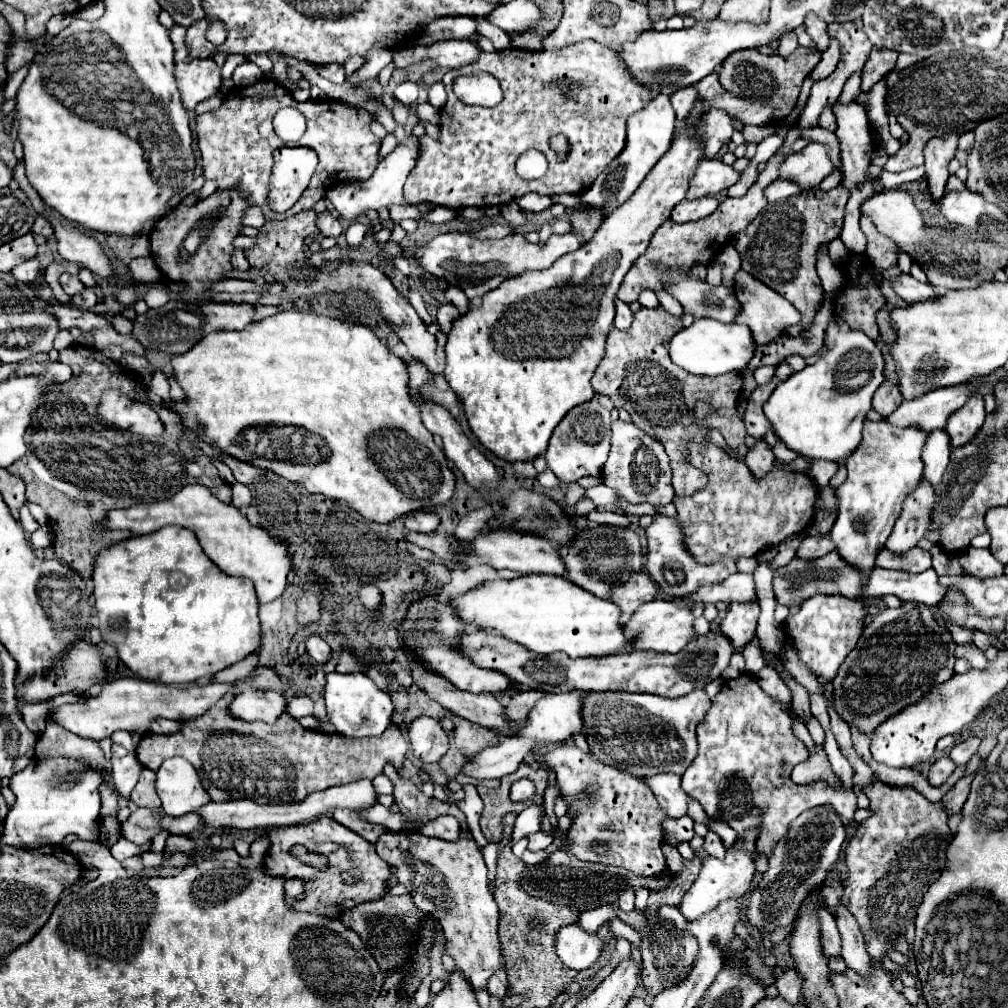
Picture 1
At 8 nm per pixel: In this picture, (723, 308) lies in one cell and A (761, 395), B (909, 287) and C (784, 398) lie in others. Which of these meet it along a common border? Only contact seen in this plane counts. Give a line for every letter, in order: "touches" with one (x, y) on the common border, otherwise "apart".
A: apart
B: apart
C: apart

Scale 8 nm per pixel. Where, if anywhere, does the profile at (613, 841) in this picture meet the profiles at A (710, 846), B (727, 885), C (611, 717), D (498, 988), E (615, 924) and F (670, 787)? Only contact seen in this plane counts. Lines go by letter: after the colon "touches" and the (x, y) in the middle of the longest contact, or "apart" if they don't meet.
A: apart
B: apart
C: touches (614, 766)
D: apart
E: apart
F: touches (654, 796)

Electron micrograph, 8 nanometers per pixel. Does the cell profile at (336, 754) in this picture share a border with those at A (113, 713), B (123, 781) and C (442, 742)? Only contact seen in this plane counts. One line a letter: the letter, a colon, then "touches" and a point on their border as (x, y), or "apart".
A: touches (209, 708)
B: touches (138, 759)
C: touches (408, 740)

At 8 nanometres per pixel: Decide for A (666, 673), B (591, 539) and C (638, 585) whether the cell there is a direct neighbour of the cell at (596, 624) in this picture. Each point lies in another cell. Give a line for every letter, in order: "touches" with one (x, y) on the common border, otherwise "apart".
A: touches (545, 653)
B: touches (585, 589)
C: touches (619, 609)

